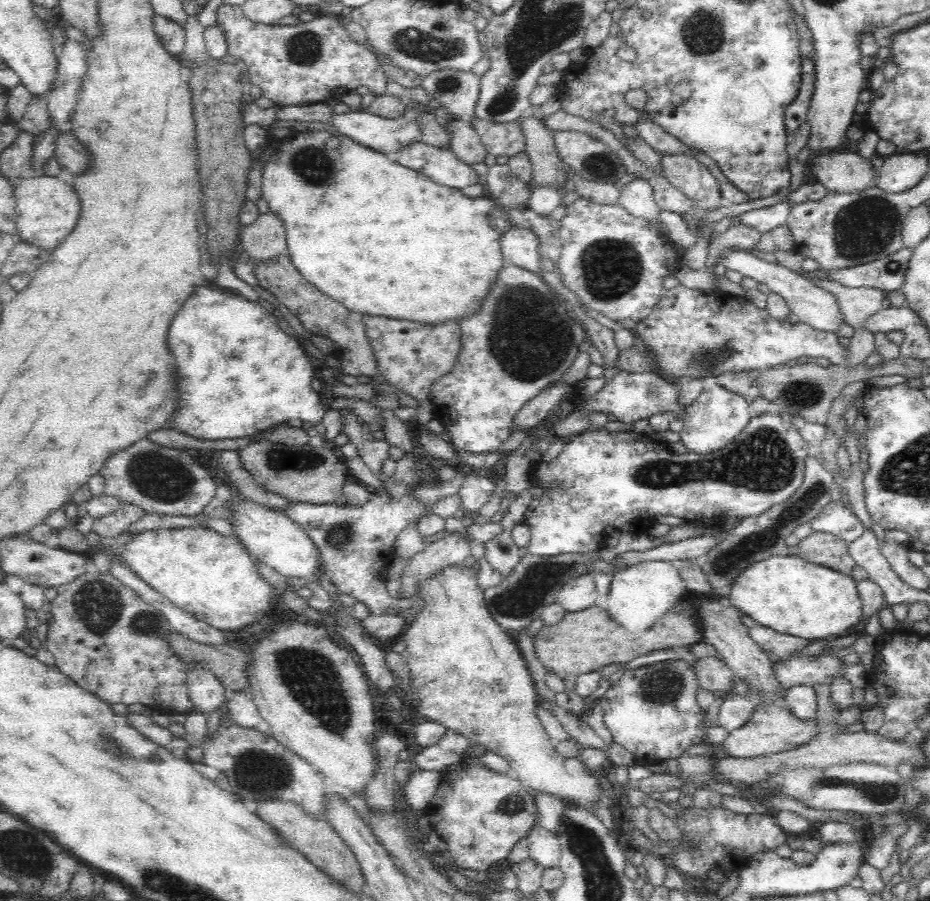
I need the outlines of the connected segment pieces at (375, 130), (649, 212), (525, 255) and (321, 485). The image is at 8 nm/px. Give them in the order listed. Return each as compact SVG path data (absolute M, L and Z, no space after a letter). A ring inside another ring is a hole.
M408 107L405 113L397 119L382 118L380 115L372 115L367 113L339 113L334 112L332 118L324 120L332 126L332 133L336 135L347 136L353 142L364 145L368 148L378 150L382 154L393 156L402 146L418 141L420 137L420 129L418 129L418 121L416 121L416 113L414 109Z
M643 178L621 186L617 203L632 217L651 223L663 211L655 202L652 185Z
M511 225L500 238L502 265L514 264L536 273L538 271L538 250L536 236L528 228Z
M269 440L253 441L238 451L244 469L268 492L294 502L310 504L347 505L343 498L342 487L350 470L346 462L340 459L331 445L304 446L273 443Z

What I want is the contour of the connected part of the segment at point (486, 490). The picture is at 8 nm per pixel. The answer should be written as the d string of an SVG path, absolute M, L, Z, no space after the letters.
M468 476L458 492L460 502L468 513L487 512L491 509L490 496L494 494L495 482L482 476Z

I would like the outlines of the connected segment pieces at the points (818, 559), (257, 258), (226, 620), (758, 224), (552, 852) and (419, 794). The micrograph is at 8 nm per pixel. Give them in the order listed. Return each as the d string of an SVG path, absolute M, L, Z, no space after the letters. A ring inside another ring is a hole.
M812 531L799 540L797 556L808 562L830 567L850 575L855 560L850 556L849 544L834 534Z
M272 211L259 213L259 217L250 226L243 227L239 244L254 268L271 263L278 255L287 254L284 225Z
M203 526L147 530L121 547L123 562L174 606L223 632L265 619L274 601L273 586L259 573L260 563L234 534L222 536Z
M781 201L773 206L742 212L742 214L736 216L736 219L738 219L737 224L758 229L762 235L766 232L770 232L772 228L776 228L776 226L786 223L790 206L790 203L784 203L784 201Z
M535 825L527 838L530 859L545 869L559 866L561 847L554 834Z
M414 770L408 776L402 794L410 809L416 812L425 811L428 802L432 800L438 786L440 786L441 773L423 770Z

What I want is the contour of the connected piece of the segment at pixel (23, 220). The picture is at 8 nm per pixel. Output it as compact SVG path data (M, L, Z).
M44 174L9 178L15 196L16 228L18 241L51 252L72 232L80 214L80 201L71 184Z

